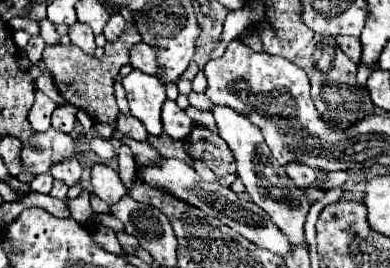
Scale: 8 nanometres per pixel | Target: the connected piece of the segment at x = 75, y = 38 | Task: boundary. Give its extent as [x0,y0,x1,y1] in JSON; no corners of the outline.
[68,23,96,55]

